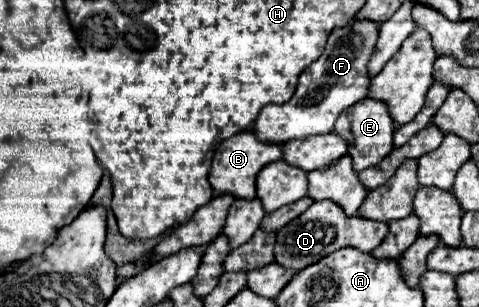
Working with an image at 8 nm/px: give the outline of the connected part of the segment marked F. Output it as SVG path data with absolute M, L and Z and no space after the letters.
M354 20L352 26L334 30L328 38L322 56L300 74L300 82L292 100L288 100L288 104L282 106L268 104L260 110L260 116L252 126L254 136L264 144L284 144L288 140L300 140L332 132L338 114L348 106L356 104L358 100L366 98L368 94L370 78L366 64L374 52L376 40L378 24L372 24L372 20Z

